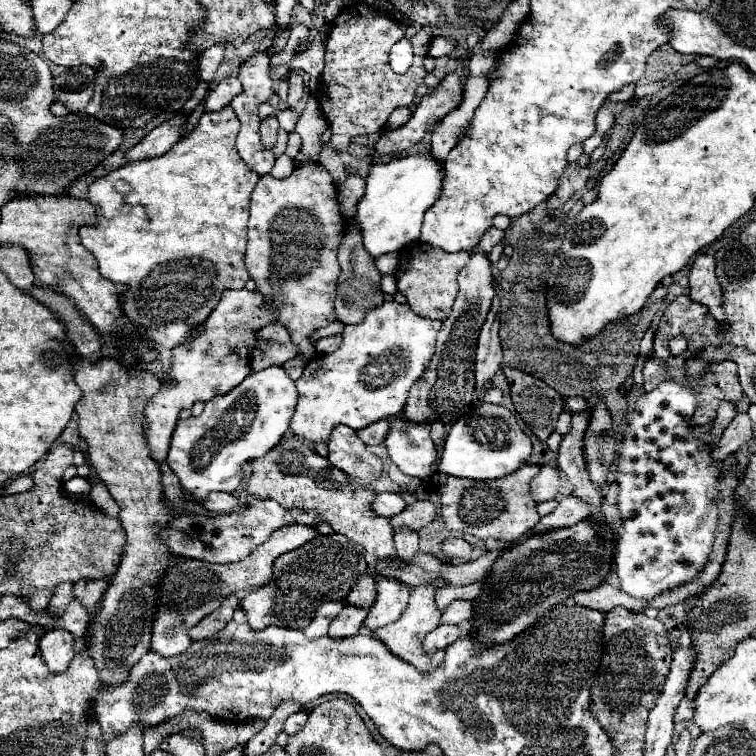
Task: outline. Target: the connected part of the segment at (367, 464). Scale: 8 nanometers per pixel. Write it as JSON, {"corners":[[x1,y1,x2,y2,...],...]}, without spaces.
{"corners":[[339,424,337,430,331,432,327,450,329,462,343,470,347,476,357,478,363,486,375,484,379,480,383,460,369,452,357,432,353,432,349,426]]}

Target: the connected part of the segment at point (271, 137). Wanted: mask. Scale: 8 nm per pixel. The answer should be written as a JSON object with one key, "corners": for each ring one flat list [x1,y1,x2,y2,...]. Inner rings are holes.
{"corners":[[275,116,261,120,261,146,273,148,277,142,277,132,279,132,279,122]]}

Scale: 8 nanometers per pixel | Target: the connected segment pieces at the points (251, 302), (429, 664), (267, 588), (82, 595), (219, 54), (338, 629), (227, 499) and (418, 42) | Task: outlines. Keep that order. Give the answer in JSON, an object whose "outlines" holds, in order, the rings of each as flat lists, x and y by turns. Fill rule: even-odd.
{"outlines":[[[225,290,217,308,209,316,209,324,205,324,205,332,197,332,197,336,173,350,173,366,169,370,167,382,161,390,149,400,145,406,145,426,143,436,151,450,151,458,161,464,167,458,169,440,179,420,179,410,191,408,197,400,211,400,219,394,229,392,249,374,249,352,257,344,255,332,273,322,273,308,269,308,257,292,251,290],[171,380,175,384,171,386]],[[417,586,411,592,409,598,409,606,405,608,405,612,401,614,401,618,385,628,379,628,377,632,373,632,373,636,377,636,383,644,387,644,387,648,391,652,395,652,397,656,401,656,403,660,407,660,409,664,413,664,419,672,433,672,441,662,443,662,443,652,435,652,433,656,425,656,425,652,421,650,421,640,437,626,437,620,441,616,439,610,435,610,435,600,433,600,433,586]],[[335,532,327,536,315,536,301,548,281,554,273,566,273,580,259,590,249,592,239,606,245,610,253,630,263,630,267,626,305,628,323,602,343,600,365,572,367,562,365,548,361,544]],[[85,580,81,584,75,584,75,598,87,608,87,610,93,610,99,606,101,598,103,598,103,592,107,588,107,582,105,580]],[[215,44,215,46,211,46,209,50,205,50,205,52,199,56,201,80,211,82,211,80,215,78,215,72,217,72,221,60,223,60,223,50,225,50,223,44]],[[345,606,339,616,331,622,329,626,329,636,333,638,345,638,345,636,353,636,359,632,363,620,367,616,367,610,361,608,353,608,353,606]],[[213,494,209,500,205,500,205,508,211,512,235,512,237,506,237,498,233,494]],[[369,4,345,6,335,22,331,24,325,52,325,70,321,74,323,90,327,98,317,98,323,116,333,130,331,144,335,150,349,148,351,140,361,134,373,134,383,130,389,114,397,106,411,106,417,94,417,86,425,78,423,58,427,56,429,40,433,36,431,28,423,28,411,38,415,50,415,62,405,74,395,74,389,66,391,46,403,38,403,30,383,12]]]}

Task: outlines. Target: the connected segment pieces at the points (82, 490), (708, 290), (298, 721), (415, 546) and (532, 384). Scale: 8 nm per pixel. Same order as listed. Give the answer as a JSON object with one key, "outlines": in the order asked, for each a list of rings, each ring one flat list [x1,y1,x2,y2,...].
{"outlines":[[[81,476,71,478,71,480,65,482,63,486,65,486,69,492,75,492,75,494,89,494,89,490,91,490,89,480,87,480,87,478,81,478]],[[699,256,689,274,689,298,693,302,701,302,711,308,711,312,721,320,723,308,721,308,721,288,715,278,715,258,713,256]],[[301,710,301,712,295,712,295,714,291,714,289,718,287,718,287,722,285,722,285,732,287,734,295,734,295,732,299,732,303,726,305,726,305,722,307,722,307,712,305,710]],[[401,528,395,534,395,548,397,548,397,556,403,562,411,562,413,556,419,552,419,536,417,536,417,532,413,532,409,528]],[[503,368,503,372,511,386,511,400,517,414,533,430,533,434,545,442,563,412,563,398,531,374,515,368]]]}

